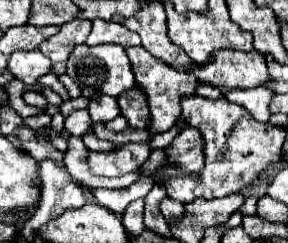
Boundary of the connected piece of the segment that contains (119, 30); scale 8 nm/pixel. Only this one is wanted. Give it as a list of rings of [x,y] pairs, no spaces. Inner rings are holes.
[[[95,18],[93,30],[87,38],[87,44],[95,46],[95,44],[105,44],[105,42],[115,42],[123,48],[129,48],[129,46],[139,46],[141,38],[139,38],[139,34],[127,30],[123,24],[115,24],[115,22]]]

